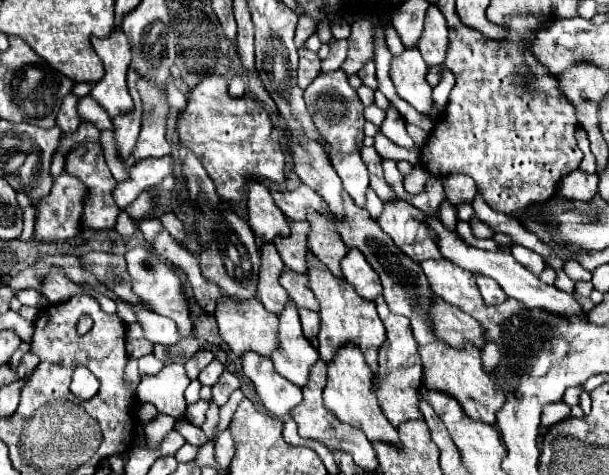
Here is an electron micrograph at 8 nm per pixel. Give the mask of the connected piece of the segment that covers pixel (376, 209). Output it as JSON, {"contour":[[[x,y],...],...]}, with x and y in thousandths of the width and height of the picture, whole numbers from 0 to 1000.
{"contour":[[[604,400],[604,429],[601,429],[601,442],[611,451],[611,459],[617,459],[621,463],[621,455],[627,451],[627,442],[631,442],[631,425],[624,425],[624,417],[611,404],[611,400]]]}

